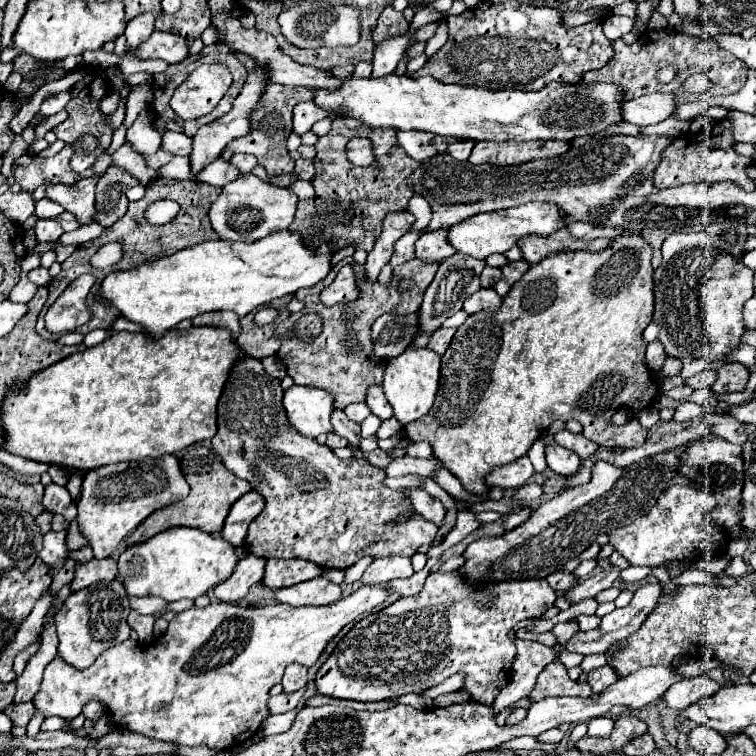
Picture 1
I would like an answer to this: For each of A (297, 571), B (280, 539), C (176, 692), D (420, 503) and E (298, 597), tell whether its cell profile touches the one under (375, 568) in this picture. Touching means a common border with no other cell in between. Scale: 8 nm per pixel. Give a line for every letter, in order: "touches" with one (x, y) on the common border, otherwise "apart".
A: apart
B: touches (391, 556)
C: touches (375, 584)
D: apart
E: apart

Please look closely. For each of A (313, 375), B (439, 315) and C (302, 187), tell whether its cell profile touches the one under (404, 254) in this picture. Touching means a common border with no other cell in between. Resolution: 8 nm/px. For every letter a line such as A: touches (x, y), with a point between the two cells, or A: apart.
A: touches (403, 263)
B: apart
C: apart

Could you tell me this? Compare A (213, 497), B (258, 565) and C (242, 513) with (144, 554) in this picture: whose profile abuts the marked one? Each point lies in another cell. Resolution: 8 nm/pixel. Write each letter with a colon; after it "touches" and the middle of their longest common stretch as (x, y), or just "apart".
A: touches (172, 528)
B: touches (228, 577)
C: touches (227, 541)

